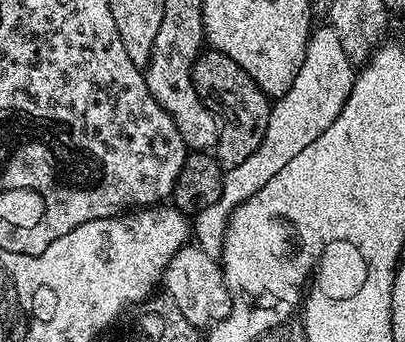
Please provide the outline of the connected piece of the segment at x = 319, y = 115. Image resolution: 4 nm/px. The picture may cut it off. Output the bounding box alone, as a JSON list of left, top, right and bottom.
[191,25,355,262]

